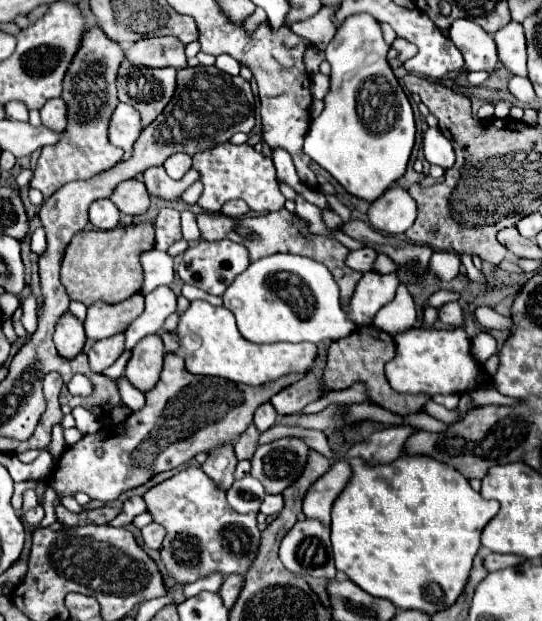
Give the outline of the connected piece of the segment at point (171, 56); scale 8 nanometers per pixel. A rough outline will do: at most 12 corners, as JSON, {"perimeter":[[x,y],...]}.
{"perimeter":[[153,36],[127,48],[133,66],[187,68],[185,44]]}

